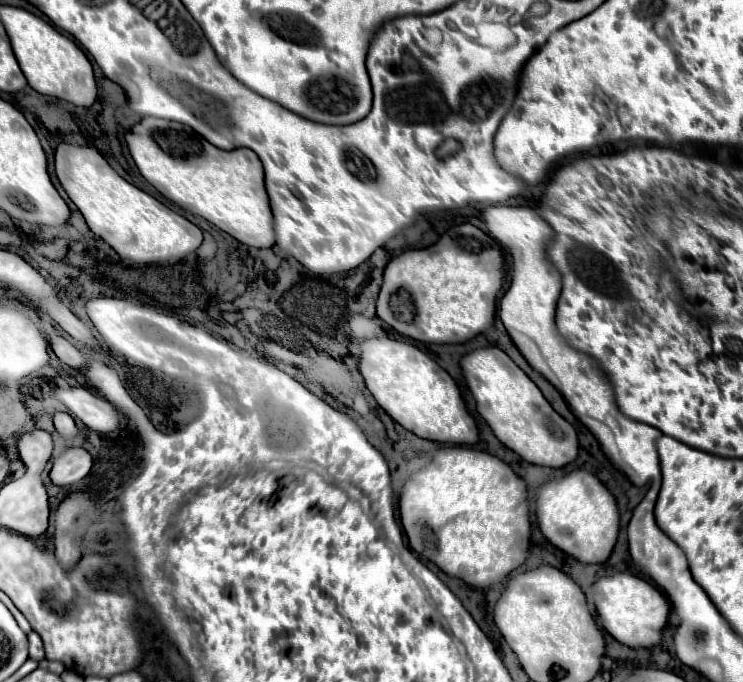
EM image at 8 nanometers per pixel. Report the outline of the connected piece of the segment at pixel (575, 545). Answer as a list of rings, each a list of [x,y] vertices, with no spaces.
[[[574,470],[558,480],[546,482],[538,492],[536,518],[542,534],[556,548],[582,564],[604,564],[610,558],[620,532],[620,512],[614,496],[586,470]]]

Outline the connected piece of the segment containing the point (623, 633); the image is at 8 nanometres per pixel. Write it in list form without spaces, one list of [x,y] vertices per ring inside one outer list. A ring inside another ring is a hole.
[[[626,572],[598,578],[594,584],[594,604],[600,626],[618,642],[630,648],[654,648],[660,644],[662,630],[670,614],[670,602],[656,586],[652,586],[644,578]]]

